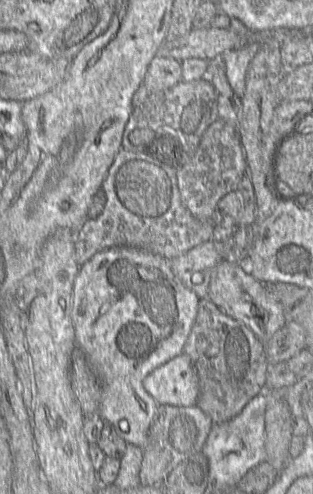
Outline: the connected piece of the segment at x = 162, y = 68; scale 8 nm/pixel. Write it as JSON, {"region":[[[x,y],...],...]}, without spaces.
{"region":[[[155,56],[147,69],[143,84],[149,94],[168,89],[182,81],[181,62],[173,57]]]}

